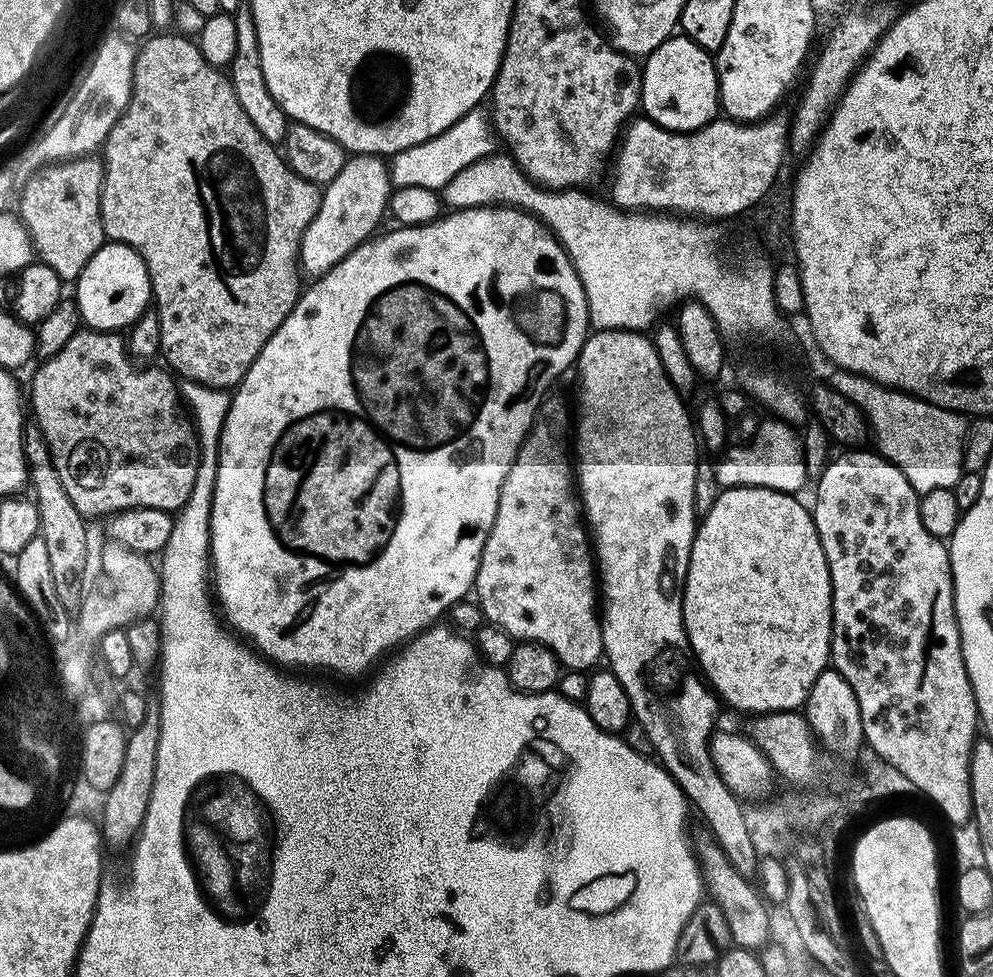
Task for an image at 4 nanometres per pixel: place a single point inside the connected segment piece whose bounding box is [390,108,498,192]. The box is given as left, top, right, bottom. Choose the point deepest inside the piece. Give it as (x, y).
(431, 164)

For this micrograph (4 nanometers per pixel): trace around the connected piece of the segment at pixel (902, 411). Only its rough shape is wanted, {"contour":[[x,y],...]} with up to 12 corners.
{"contour":[[836,370],[877,451],[917,495],[951,489],[970,425],[908,393]]}

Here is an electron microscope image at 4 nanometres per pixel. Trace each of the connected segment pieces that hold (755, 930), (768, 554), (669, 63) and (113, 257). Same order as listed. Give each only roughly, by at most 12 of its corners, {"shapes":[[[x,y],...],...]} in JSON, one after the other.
{"shapes":[[[715,842],[699,845],[702,884],[732,943],[759,950],[774,921],[757,885]],[[724,488],[684,579],[713,693],[794,712],[832,655],[795,495]],[[673,34],[647,56],[640,108],[659,128],[717,119],[713,53]],[[106,242],[74,281],[80,319],[128,330],[150,306],[144,259]]]}

